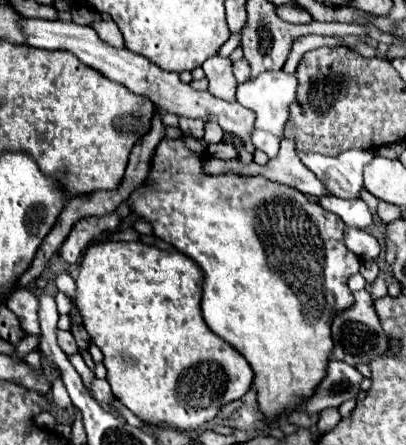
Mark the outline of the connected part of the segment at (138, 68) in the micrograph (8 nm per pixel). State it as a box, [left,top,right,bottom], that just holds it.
[20,18,254,154]

